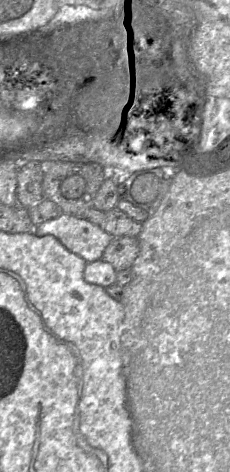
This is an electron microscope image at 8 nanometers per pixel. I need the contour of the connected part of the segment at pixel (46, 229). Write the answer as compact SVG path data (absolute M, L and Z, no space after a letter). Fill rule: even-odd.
M61 213L58 217L45 221L34 227L37 236L52 235L56 237L70 252L79 255L87 263L102 259L103 252L113 239L102 227L81 216Z

